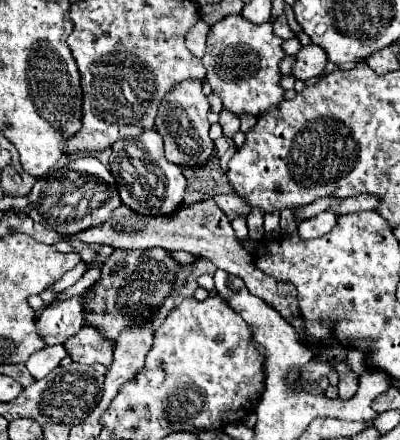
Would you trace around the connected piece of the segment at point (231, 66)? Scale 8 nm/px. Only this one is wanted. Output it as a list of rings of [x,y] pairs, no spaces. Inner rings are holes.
[[[227,16],[215,26],[211,26],[209,36],[207,36],[207,52],[203,56],[203,66],[207,68],[207,82],[213,88],[213,92],[223,100],[225,110],[243,116],[243,114],[253,114],[259,116],[263,114],[269,106],[281,104],[283,102],[283,88],[279,86],[279,62],[285,58],[285,52],[281,48],[283,40],[273,34],[273,26],[269,22],[265,24],[251,24],[243,16]]]

